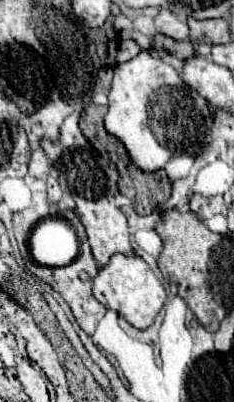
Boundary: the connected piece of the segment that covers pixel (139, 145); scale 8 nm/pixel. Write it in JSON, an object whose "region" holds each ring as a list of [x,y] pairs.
{"region":[[[141,51],[135,59],[115,65],[105,129],[125,145],[131,161],[141,171],[159,171],[173,155],[195,151],[205,141],[209,123],[209,103],[187,87],[179,73],[163,59]]]}

